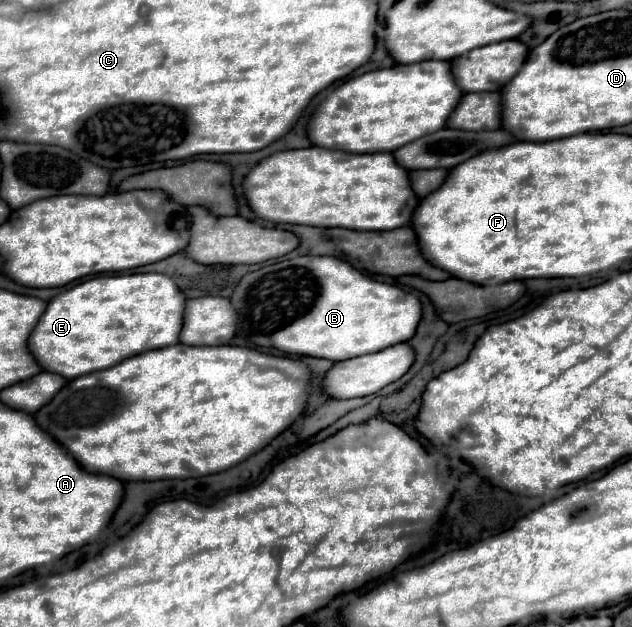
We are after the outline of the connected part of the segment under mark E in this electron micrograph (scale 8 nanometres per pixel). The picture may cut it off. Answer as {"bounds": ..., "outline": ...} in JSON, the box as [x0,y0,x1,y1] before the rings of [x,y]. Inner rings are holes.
{"bounds":[29,274,187,380],"outline":[[[167,274],[97,276],[57,294],[49,302],[29,336],[29,350],[45,372],[75,380],[141,352],[177,344],[187,300]]]}

